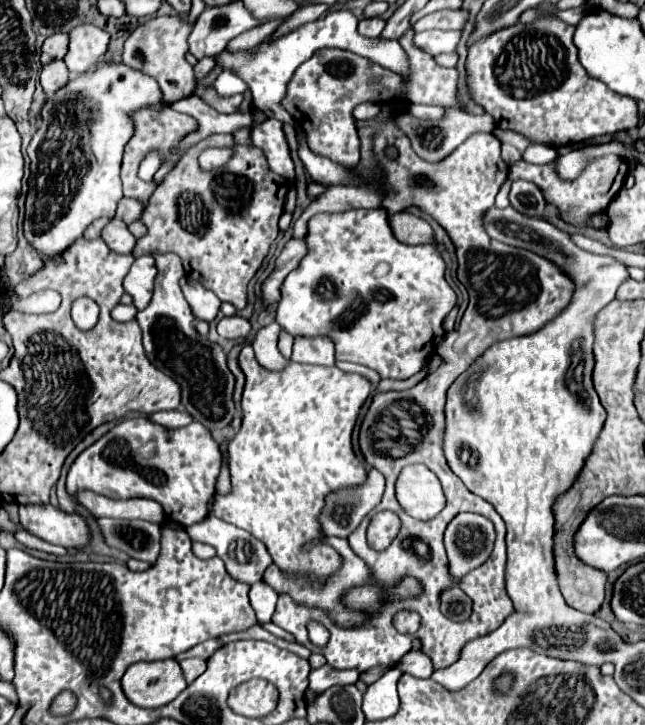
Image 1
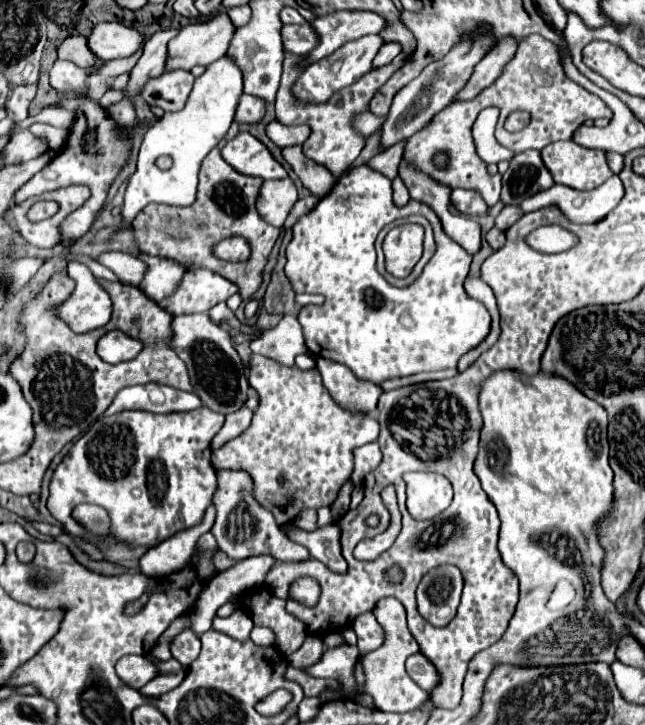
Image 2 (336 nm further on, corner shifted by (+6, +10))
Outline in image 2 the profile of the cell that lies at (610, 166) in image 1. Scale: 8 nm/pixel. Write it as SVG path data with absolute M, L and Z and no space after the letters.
M556 141L542 149L542 161L554 181L572 189L594 189L602 185L612 171L606 161L606 151L588 149L576 141Z

